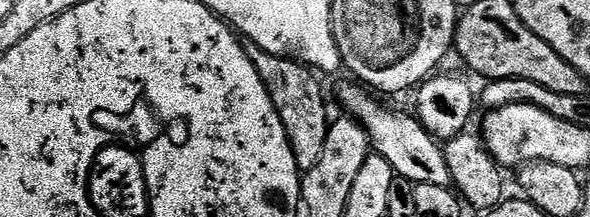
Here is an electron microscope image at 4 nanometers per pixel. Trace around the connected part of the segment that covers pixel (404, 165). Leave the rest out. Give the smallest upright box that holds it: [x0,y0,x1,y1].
[338,84,450,186]

